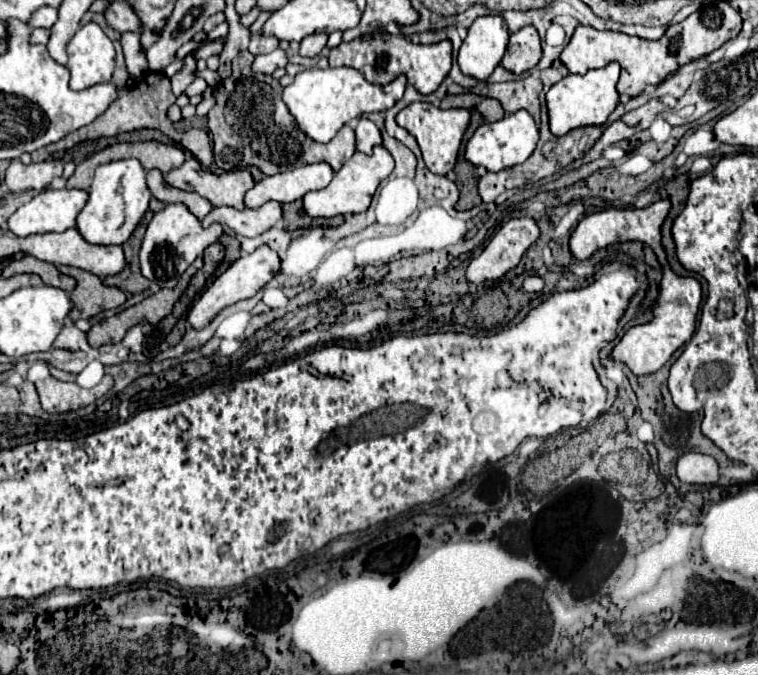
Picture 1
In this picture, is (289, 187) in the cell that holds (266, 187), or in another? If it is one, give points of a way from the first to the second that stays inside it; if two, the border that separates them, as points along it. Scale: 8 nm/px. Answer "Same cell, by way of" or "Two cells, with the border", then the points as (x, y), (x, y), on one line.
Same cell, by way of (279, 194)

